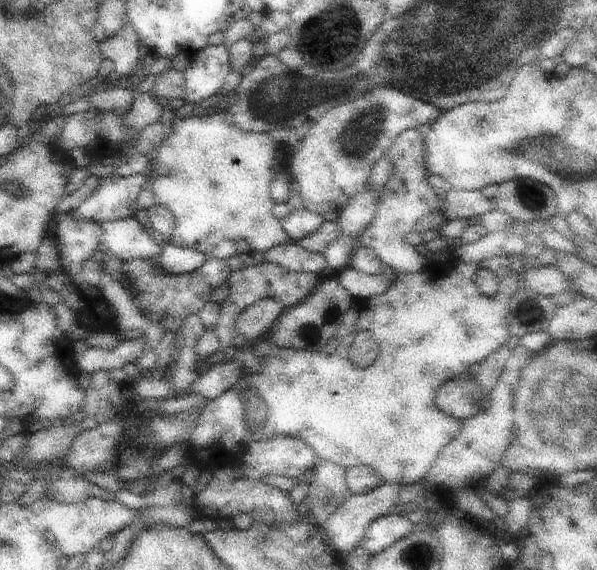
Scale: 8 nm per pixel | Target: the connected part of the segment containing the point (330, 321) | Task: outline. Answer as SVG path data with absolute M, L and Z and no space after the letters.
M320 280L316 290L304 298L294 308L288 308L282 312L282 316L272 324L270 340L280 348L292 348L292 350L306 350L306 352L322 352L328 340L334 338L338 326L342 324L342 318L352 310L354 296L338 282L338 280Z

